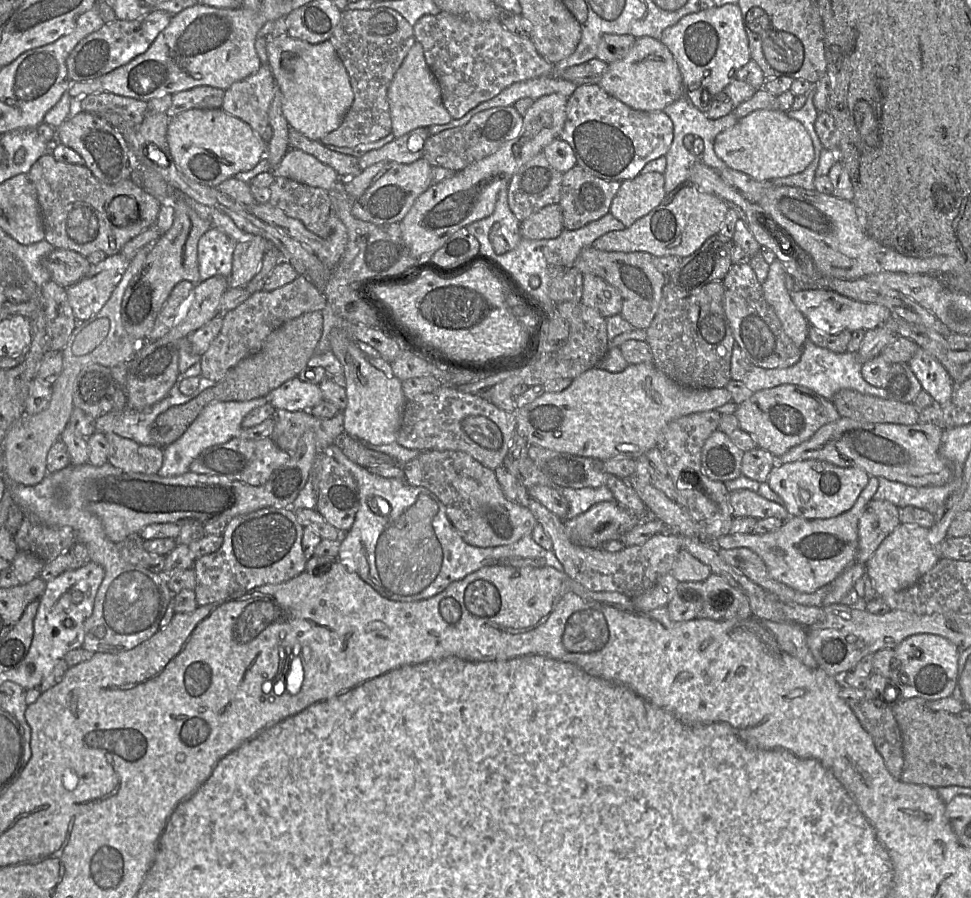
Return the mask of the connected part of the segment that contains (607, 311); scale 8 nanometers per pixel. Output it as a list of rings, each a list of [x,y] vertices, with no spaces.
[[[584,274],[581,302],[598,311],[604,318],[621,312],[622,297],[618,289],[593,274]]]

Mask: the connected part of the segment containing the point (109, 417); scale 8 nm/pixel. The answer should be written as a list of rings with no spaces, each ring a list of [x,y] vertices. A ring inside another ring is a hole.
[[[199,361],[187,369],[186,372],[179,374],[175,384],[161,401],[140,412],[129,408],[123,411],[111,411],[107,415],[96,419],[95,432],[114,433],[141,445],[155,445],[150,430],[157,417],[172,407],[189,402],[201,392],[212,388],[216,384],[216,381],[202,375],[201,361]],[[191,376],[198,376],[200,384],[193,394],[183,394],[181,391],[182,382]]]

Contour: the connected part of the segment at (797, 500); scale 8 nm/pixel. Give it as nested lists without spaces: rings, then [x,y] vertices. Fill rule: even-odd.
[[[806,460],[777,463],[769,474],[767,484],[782,499],[790,517],[813,520],[833,518],[850,510],[869,480],[869,474],[859,468],[838,467],[824,461]]]

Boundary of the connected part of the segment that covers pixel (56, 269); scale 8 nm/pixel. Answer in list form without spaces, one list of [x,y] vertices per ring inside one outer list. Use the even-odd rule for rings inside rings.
[[[54,249],[43,259],[52,281],[67,288],[86,276],[92,264],[87,257],[71,250]]]

